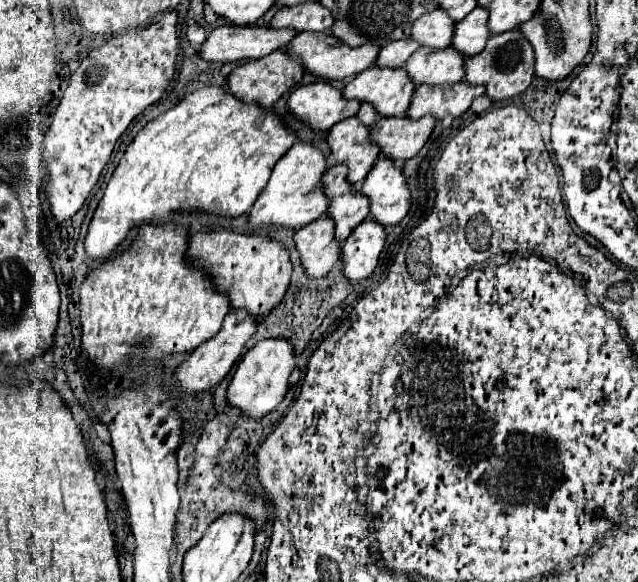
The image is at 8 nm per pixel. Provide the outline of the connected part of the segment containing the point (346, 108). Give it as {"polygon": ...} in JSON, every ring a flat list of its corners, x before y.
{"polygon":[[310,82,298,86,288,100,296,118,324,132,340,120,354,116,360,110,360,104,360,100,346,100,342,90,334,88,330,82]]}

